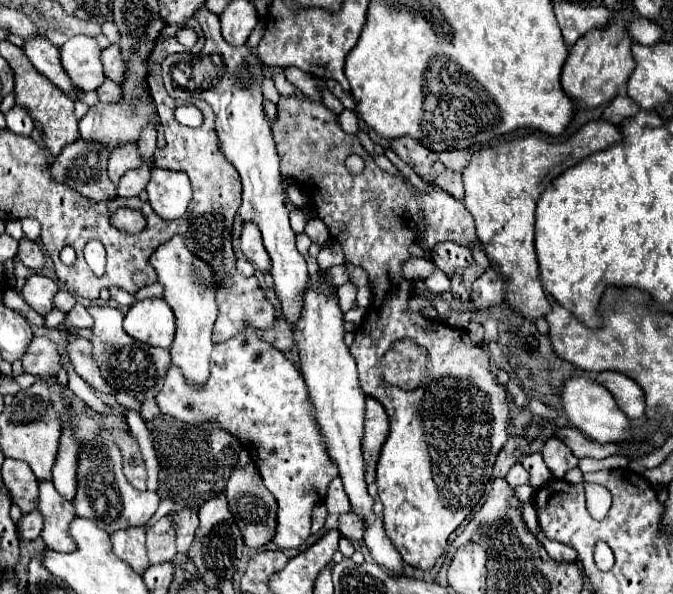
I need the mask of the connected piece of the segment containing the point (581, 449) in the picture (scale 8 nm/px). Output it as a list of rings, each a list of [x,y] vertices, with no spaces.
[[[559,428],[555,434],[573,450],[573,454],[575,454],[577,458],[589,456],[589,458],[599,458],[599,460],[601,460],[601,458],[607,458],[607,456],[617,454],[619,448],[621,448],[621,446],[615,444],[615,442],[607,442],[607,444],[595,442],[595,440],[583,436],[583,434],[581,434],[579,430],[575,430],[575,428]]]

